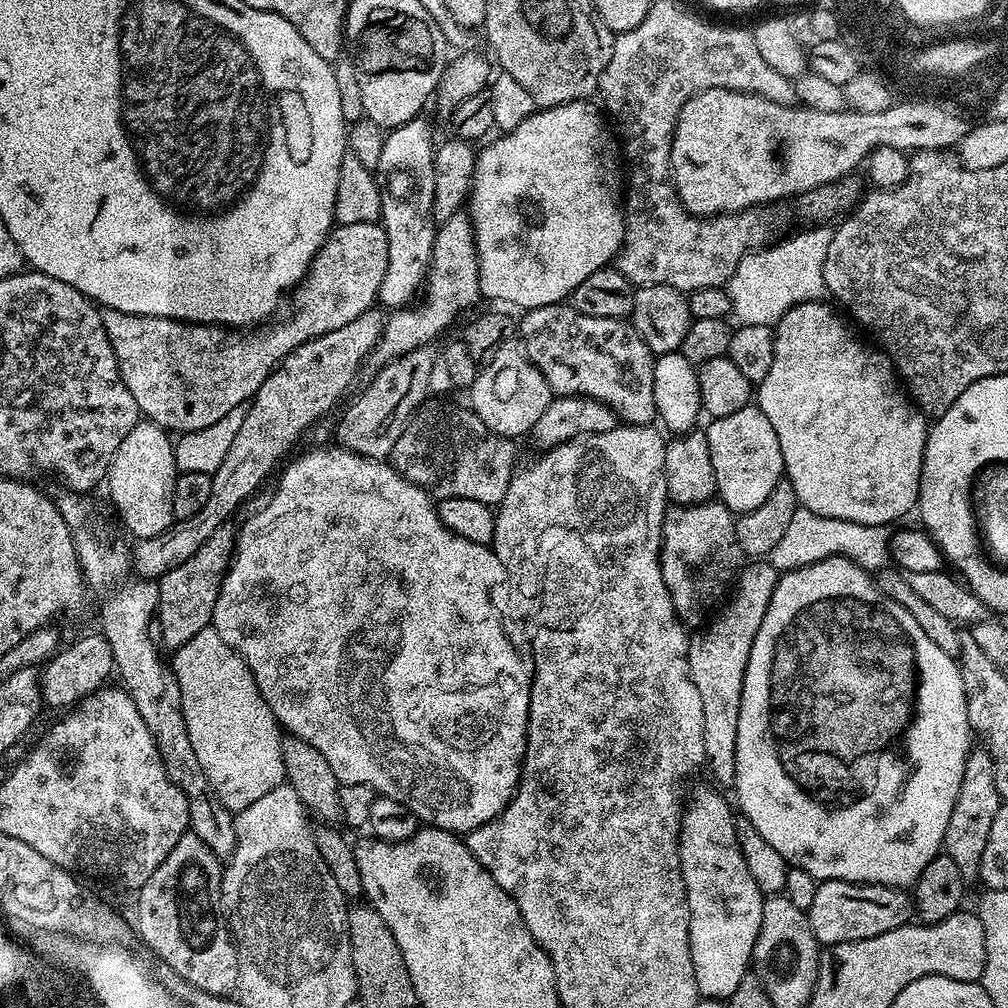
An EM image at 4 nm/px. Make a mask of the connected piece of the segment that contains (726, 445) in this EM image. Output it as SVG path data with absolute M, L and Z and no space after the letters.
M749 406L734 414L715 417L711 423L706 431L719 503L726 505L733 514L762 506L785 475L778 429L770 426L770 418L766 418L759 406Z

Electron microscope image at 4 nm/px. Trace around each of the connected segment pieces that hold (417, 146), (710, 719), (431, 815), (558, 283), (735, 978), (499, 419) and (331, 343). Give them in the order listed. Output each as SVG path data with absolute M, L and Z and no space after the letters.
M419 116L389 131L384 139L379 171L389 174L384 182L382 227L387 234L388 262L386 278L377 299L383 306L396 310L407 307L427 277L436 242L437 224L432 219L434 196L435 143L432 130Z
M756 558L745 563L734 581L732 601L730 596L727 603L719 609L720 617L701 636L693 635L688 641L690 674L694 686L698 686L698 695L702 698L706 768L712 771L717 785L732 786L736 783L738 714L742 710L746 666L750 662L754 638L758 638L758 626L762 626L762 618L766 618L770 598L780 578L781 573L776 571L771 559Z
M312 446L305 456L300 456L284 473L281 471L280 485L276 488L276 493L272 496L272 501L265 506L264 512L256 512L244 524L244 533L239 533L236 542L234 559L228 566L228 573L224 575L224 581L218 594L218 602L214 606L211 627L216 629L216 633L236 651L236 653L247 662L248 668L254 674L254 682L260 688L260 693L264 703L270 706L277 724L285 733L297 736L304 740L326 762L330 762L330 770L334 770L336 779L341 785L361 784L364 788L373 788L373 793L389 796L396 802L401 803L416 816L417 821L434 828L444 828L448 832L457 834L467 834L482 826L486 822L496 819L503 812L509 800L516 793L516 786L520 782L520 769L524 767L524 752L528 748L528 711L530 710L530 694L532 693L532 666L522 653L516 649L514 641L508 637L508 632L504 629L504 624L500 621L500 612L496 609L496 604L492 601L492 584L505 583L508 580L508 571L502 566L502 562L496 557L495 552L487 544L470 542L458 534L450 531L442 521L440 515L436 513L436 504L433 497L429 496L423 488L414 486L405 476L401 476L391 463L371 460L365 456L357 456L355 452L348 452L339 446L324 448L328 446Z
M579 100L563 104L557 108L545 108L532 113L514 132L497 135L493 144L485 143L476 153L476 169L472 175L472 188L466 199L466 215L472 222L472 233L476 235L476 257L480 260L480 295L492 300L501 300L504 304L513 304L519 310L541 308L547 304L567 301L572 291L590 274L600 268L609 267L615 261L624 246L624 209L622 207L622 168L616 161L616 152L612 149L612 140L608 136L600 137L600 116L588 100Z
M715 787L712 788L700 788L692 796L692 801L687 801L686 807L683 809L680 817L680 863L682 865L682 871L684 874L684 889L688 895L688 918L690 920L690 954L692 955L692 961L694 962L694 978L698 982L698 990L701 997L708 998L721 998L721 1000L727 999L732 996L734 990L738 988L744 977L747 975L749 966L751 965L751 958L753 952L754 942L757 941L758 930L761 929L762 924L762 906L765 902L765 896L763 892L758 890L758 884L754 878L751 877L750 870L746 867L745 856L740 849L740 843L738 842L738 834L736 833L737 817L732 816L732 808L728 805L728 800L723 796L720 791Z
M512 342L501 346L491 362L477 371L470 395L472 395L470 407L478 414L478 418L482 418L482 422L486 422L486 426L494 434L509 438L527 437L531 433L534 422L542 418L549 402L554 398L546 378Z
M373 306L354 318L354 322L342 326L342 330L330 330L330 334L307 340L276 365L247 405L242 426L222 466L212 473L212 493L206 506L194 518L176 520L164 533L139 541L131 551L131 563L143 579L159 581L170 570L182 566L182 562L194 558L210 534L229 523L228 519L239 510L240 504L246 503L263 486L272 471L277 471L276 463L295 446L296 439L321 423L324 415L347 394L360 372L364 355L375 349L383 334L385 319L385 313Z

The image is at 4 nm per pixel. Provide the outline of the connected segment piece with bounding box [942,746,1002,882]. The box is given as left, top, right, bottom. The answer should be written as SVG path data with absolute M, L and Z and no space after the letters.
M983 746L973 747L964 767L962 786L958 790L954 810L950 810L950 822L946 826L942 845L943 851L954 860L966 882L975 881L980 875L982 850L986 850L986 838L990 838L990 826L994 823L994 814L998 814L1001 803L996 775L992 769L992 755Z

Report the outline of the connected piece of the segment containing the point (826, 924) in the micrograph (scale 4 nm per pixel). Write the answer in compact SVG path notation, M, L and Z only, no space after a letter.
M822 880L816 884L811 900L807 901L806 915L817 944L827 946L842 942L858 942L878 938L878 934L886 934L886 930L894 930L909 923L914 916L914 900L902 888L887 888L881 884L851 884L845 880Z

